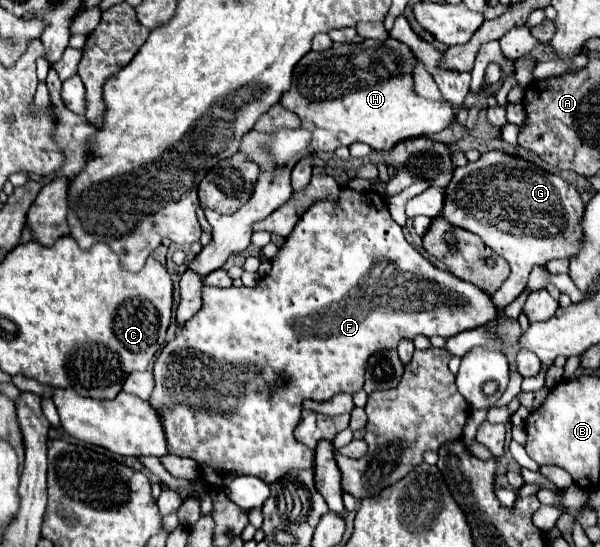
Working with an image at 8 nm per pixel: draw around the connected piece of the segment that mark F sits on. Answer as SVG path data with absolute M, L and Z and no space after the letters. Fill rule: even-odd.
M344 187L340 191L340 199L336 203L330 201L318 201L314 203L296 223L294 231L290 233L290 237L286 239L286 243L282 245L280 253L272 259L272 273L268 277L262 277L258 281L258 287L248 289L248 287L228 287L228 289L218 289L218 287L204 287L204 295L202 295L202 309L184 323L182 331L176 333L176 337L162 349L158 361L154 363L154 379L156 379L156 387L152 397L148 399L148 403L152 403L156 407L156 411L162 415L162 423L164 423L164 431L168 437L168 451L172 455L178 457L190 457L194 459L202 471L208 469L216 469L220 471L222 479L230 479L232 475L254 475L260 477L266 483L272 483L280 477L284 477L288 471L292 469L308 469L314 465L314 451L300 445L294 439L294 429L300 421L300 411L302 411L302 403L306 399L312 401L330 401L336 393L356 393L362 389L364 385L364 367L368 357L378 351L378 349L390 349L396 347L400 337L408 337L414 339L416 335L440 335L444 339L468 331L468 329L476 329L486 325L488 321L496 319L496 305L492 303L492 299L478 289L476 285L468 283L468 281L460 281L456 275L442 271L438 267L434 267L426 257L422 257L404 237L402 227L390 217L388 207L386 207L386 199L374 191L366 191L366 193L356 193L350 187ZM210 363L218 363L220 367L224 367L224 371L228 369L230 377L206 377L206 367ZM280 375L288 375L288 383L284 387L274 387L274 383L278 381Z

